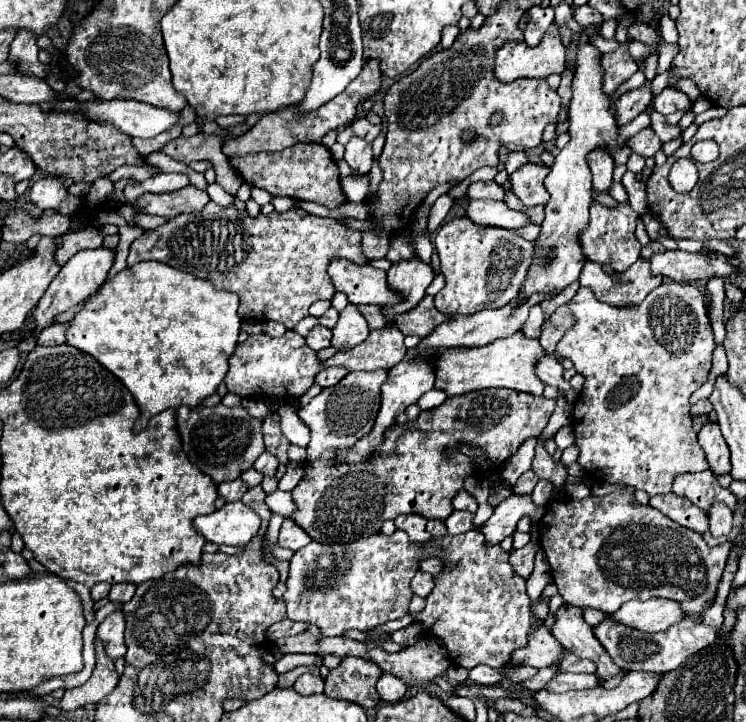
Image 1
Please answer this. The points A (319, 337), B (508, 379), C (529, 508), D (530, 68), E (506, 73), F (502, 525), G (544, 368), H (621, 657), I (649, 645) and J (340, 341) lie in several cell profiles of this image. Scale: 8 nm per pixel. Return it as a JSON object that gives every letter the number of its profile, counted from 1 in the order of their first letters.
{"A":1,"B":2,"C":3,"D":4,"E":4,"F":3,"G":5,"H":6,"I":6,"J":7}

